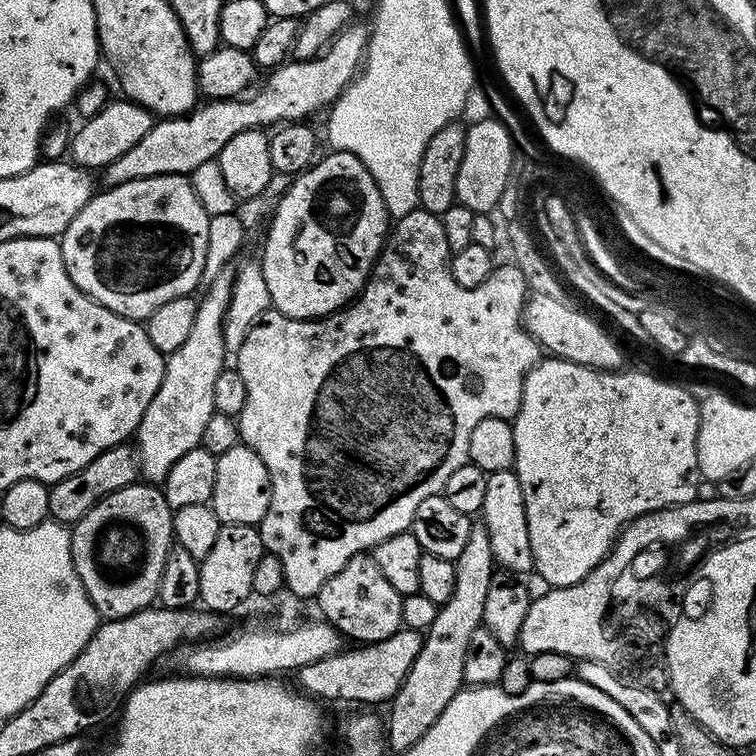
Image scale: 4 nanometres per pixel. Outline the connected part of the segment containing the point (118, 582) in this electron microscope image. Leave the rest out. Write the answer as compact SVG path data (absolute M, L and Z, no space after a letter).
M137 482L102 498L71 529L72 561L86 594L101 617L117 620L149 607L160 595L162 570L174 543L172 513L159 487Z

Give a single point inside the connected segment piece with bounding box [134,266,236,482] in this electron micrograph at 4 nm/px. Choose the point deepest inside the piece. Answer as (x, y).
(173, 423)

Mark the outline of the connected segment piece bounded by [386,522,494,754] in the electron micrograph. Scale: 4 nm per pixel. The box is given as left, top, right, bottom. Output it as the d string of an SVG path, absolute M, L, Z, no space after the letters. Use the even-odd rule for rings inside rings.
M473 523L470 539L454 563L454 594L450 594L447 602L440 605L438 618L434 618L434 622L426 629L422 650L418 658L414 658L410 674L406 674L398 694L387 709L386 744L396 754L403 754L406 749L415 746L424 737L426 730L438 722L442 710L446 710L446 706L450 706L452 699L465 687L463 663L466 661L467 647L474 630L483 625L486 590L490 590L494 583L494 541L492 533L483 523Z

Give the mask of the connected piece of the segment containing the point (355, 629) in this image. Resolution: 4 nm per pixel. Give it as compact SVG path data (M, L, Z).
M361 554L350 558L338 574L334 574L320 587L314 597L314 603L320 607L325 621L336 629L341 637L360 644L373 644L390 638L390 634L399 632L402 627L402 598L390 582L382 575L382 570L370 554Z

